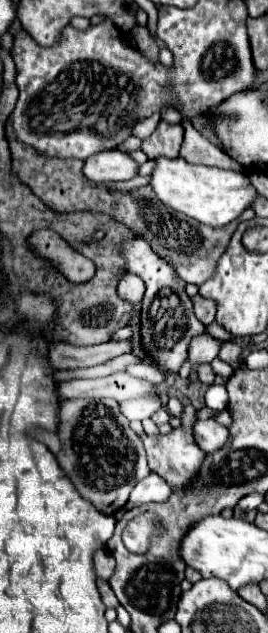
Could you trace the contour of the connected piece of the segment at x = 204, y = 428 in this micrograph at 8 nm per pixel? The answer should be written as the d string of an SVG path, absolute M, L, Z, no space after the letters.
M197 420L193 426L193 436L203 452L215 452L227 442L227 428L215 420Z

